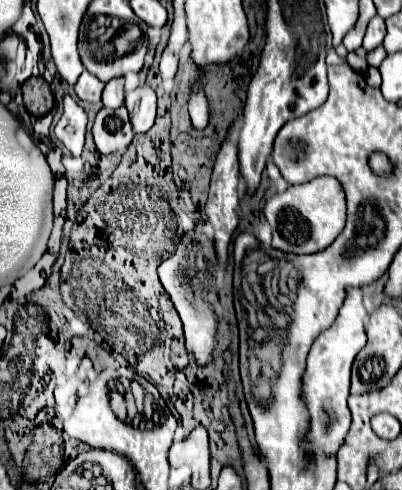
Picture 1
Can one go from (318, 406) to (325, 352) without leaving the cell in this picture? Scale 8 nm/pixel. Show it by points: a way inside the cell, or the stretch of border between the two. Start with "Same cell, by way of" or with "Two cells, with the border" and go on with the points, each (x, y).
Same cell, by way of (319, 378)

